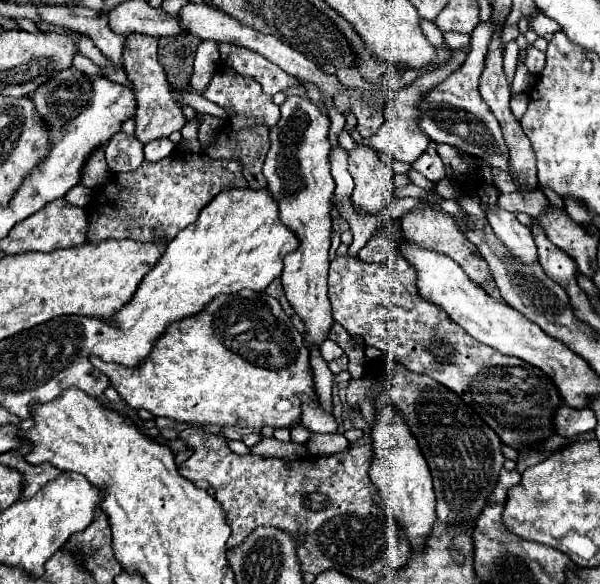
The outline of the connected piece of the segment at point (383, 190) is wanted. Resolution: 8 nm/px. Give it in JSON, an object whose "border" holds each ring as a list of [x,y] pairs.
{"border":[[[357,144],[349,152],[349,174],[355,180],[353,204],[363,214],[379,214],[393,200],[393,172],[373,148]]]}

